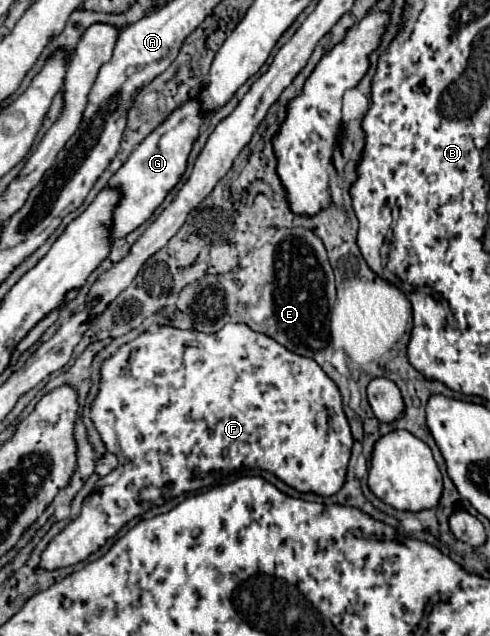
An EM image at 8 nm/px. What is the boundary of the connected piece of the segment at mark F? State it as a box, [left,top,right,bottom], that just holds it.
[42,325,352,569]

